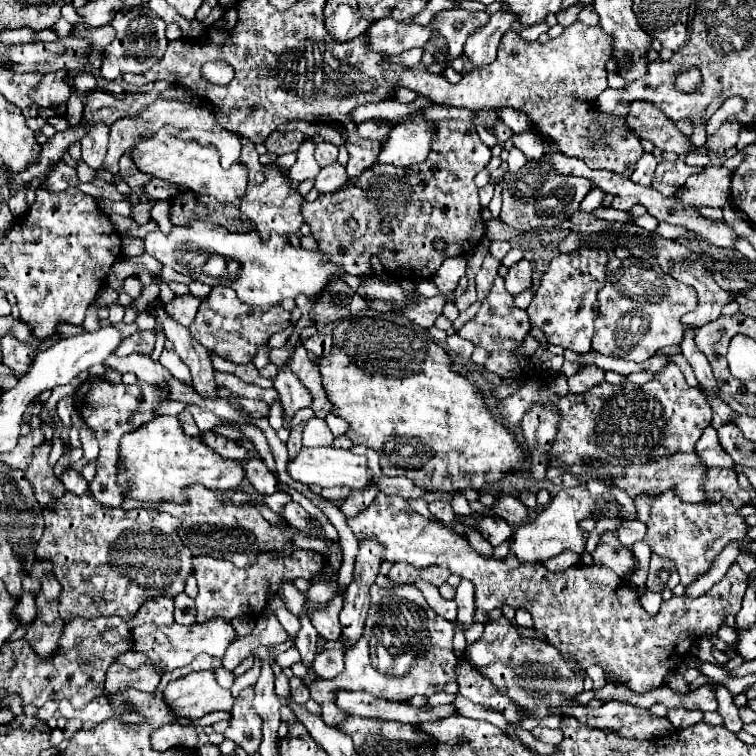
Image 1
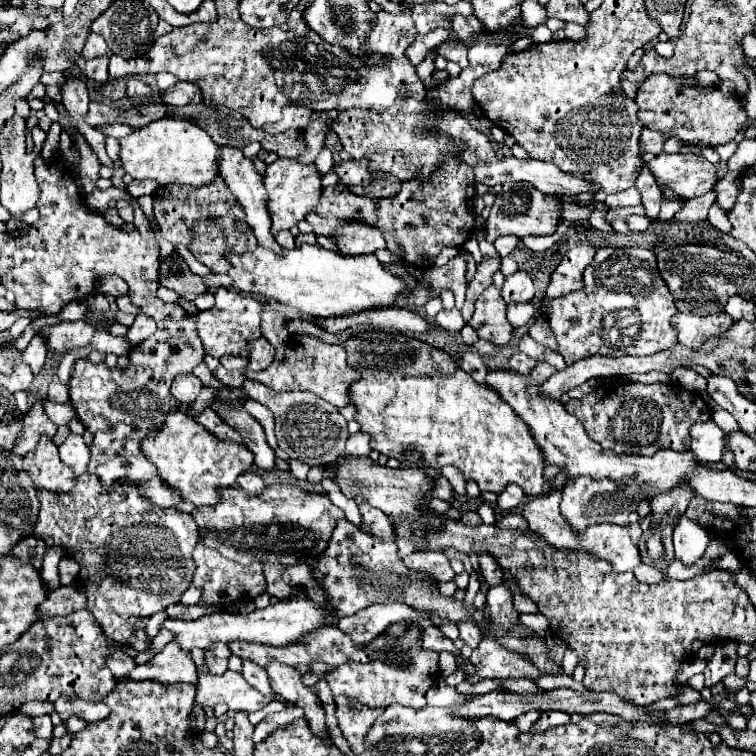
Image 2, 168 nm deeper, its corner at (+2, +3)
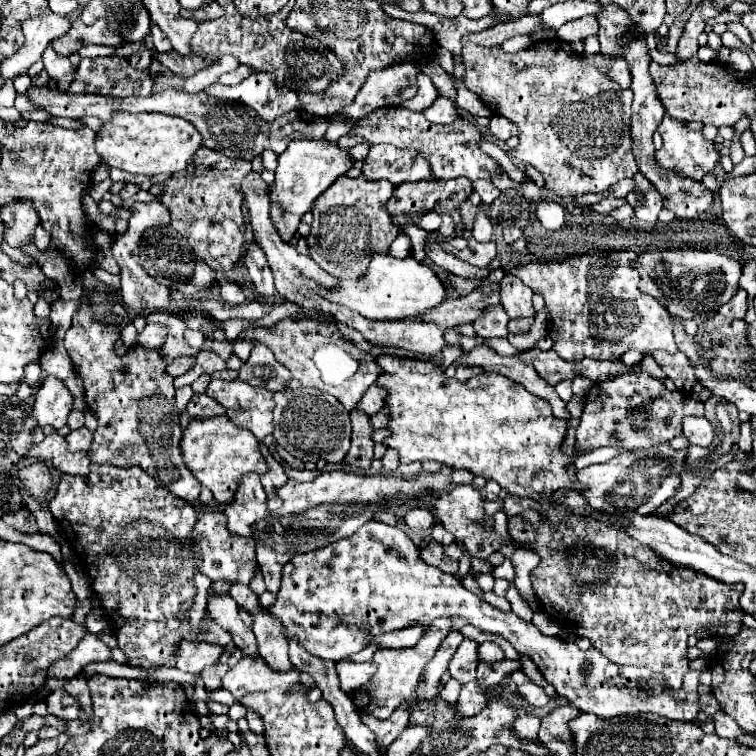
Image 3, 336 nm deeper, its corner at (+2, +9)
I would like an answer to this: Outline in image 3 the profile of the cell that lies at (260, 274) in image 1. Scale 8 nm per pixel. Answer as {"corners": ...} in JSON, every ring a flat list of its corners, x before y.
{"corners":[[373,254,365,276,353,280,339,280,333,288,323,288,309,278,303,278,303,284,309,290,315,290,315,294,323,296,325,300,347,306,369,320,403,320,409,316,423,314,425,310,435,308,445,300,441,280,433,274,429,266,417,262,413,256,399,260,391,254]]}

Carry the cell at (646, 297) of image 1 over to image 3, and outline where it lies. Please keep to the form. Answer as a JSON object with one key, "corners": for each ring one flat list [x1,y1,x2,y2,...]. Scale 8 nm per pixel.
{"corners":[[613,250,573,256,553,264,527,264,505,270,521,278,529,288,543,296,545,308,551,316,553,350,565,360,575,362,583,358,617,360,629,348,645,354,653,350,677,352,673,338,671,314,649,294,639,290,641,276,633,262,639,258,635,250]]}

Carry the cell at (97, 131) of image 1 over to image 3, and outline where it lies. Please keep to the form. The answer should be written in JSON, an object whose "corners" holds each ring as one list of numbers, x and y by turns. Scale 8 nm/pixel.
{"corners":[[51,46,43,52,43,64,45,64,45,72,49,74,51,80,57,82,57,88,61,92,65,92,69,88,67,84,75,80,77,68,69,62,67,56,59,56]]}

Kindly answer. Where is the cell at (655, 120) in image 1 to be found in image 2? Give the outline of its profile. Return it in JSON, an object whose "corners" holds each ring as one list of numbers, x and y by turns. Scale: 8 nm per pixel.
{"corners":[[651,74,639,86,635,102,639,106,639,120,645,128,661,130,685,142,701,142,711,148,731,142,747,118,737,94,723,94,717,86,703,88,691,76,673,78,667,74]]}

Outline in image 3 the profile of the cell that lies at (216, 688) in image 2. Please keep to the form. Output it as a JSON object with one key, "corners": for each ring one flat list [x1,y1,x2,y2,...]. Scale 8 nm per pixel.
{"corners":[[241,658,235,668,231,668,223,676,223,688,229,690,235,700,241,700,245,694,265,692,271,688,287,690,299,682,299,670,291,670,287,674,275,674,265,666,261,658,253,662,253,658]]}

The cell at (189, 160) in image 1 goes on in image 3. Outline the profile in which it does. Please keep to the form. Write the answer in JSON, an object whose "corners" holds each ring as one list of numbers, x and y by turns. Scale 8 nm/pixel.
{"corners":[[119,112,111,122,103,126,103,130,97,134,95,150,103,156,103,160,113,166,121,168,131,174,175,174,175,172,195,172,193,154,203,146,201,134,191,126,191,122,167,116,167,114,129,114]]}

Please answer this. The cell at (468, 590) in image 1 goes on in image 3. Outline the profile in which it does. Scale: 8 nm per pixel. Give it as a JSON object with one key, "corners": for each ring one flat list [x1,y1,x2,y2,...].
{"corners":[[465,638,461,642,461,646,457,648,451,664,449,664,449,672,455,680,459,680,461,684,467,684,471,680,475,680,475,670,479,664,477,658,477,642,471,638]]}

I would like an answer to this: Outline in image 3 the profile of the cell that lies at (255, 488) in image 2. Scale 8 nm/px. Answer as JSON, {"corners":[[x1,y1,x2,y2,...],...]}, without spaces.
{"corners":[[245,474,239,482,235,498,225,508,227,528,237,536,251,536,251,524,267,518,267,494,257,474]]}

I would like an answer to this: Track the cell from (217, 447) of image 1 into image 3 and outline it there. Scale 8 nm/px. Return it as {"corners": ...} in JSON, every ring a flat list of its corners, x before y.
{"corners":[[195,394,187,404,187,412,191,418,219,416,219,414,225,414,225,408,219,402,215,402,213,398,209,398,207,394]]}

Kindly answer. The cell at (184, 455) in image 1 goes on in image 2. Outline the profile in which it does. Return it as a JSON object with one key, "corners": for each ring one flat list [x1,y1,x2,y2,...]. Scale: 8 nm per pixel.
{"corners":[[181,412,167,414,165,426,157,432,151,432,143,444,143,452,157,466,159,476,175,490,183,494,183,500,193,502,195,506,213,506,219,502,219,490,229,488,235,480,253,466,253,452,235,442,225,442,207,432,191,416]]}

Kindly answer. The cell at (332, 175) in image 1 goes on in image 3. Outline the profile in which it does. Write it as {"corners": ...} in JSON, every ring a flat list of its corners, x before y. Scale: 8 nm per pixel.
{"corners":[[391,144,371,146,361,166,365,180,389,180,393,186,413,180,431,180,427,160,415,150,399,150]]}

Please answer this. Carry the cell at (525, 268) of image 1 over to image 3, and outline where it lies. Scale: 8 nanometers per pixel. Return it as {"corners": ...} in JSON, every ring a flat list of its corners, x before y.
{"corners":[[507,274,499,282,499,286,501,286,501,304,505,306,505,310,511,318,531,316,535,312,533,304,531,304,533,290,529,286,525,286,517,276]]}

